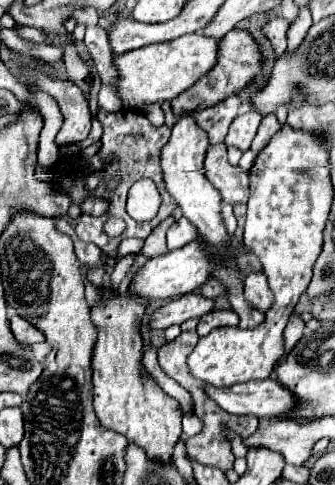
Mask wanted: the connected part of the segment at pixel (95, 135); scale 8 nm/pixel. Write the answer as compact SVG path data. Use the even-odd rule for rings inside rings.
M95 116L92 119L92 126L89 136L86 138L85 141L81 141L77 143L77 145L82 149L84 149L100 140L102 137L102 133L103 133L103 127L101 126L101 123L99 122L99 120L97 120L97 117Z

